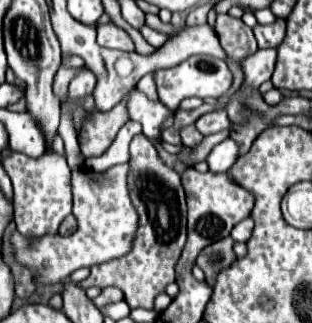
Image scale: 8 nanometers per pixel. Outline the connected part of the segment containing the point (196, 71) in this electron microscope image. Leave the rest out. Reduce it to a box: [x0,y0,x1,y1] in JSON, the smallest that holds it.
[155,55,233,111]

